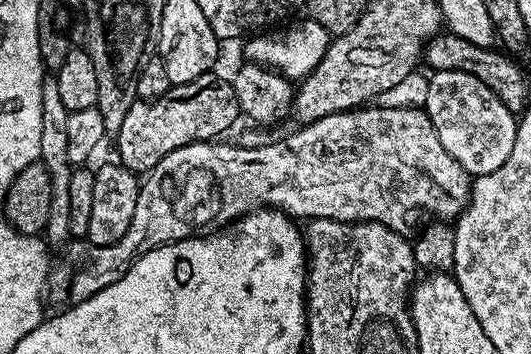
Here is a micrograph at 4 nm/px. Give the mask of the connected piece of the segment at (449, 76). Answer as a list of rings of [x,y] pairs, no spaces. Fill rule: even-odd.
[[[456,70],[434,71],[423,109],[437,130],[445,150],[472,177],[488,175],[501,168],[515,143],[514,123],[501,100],[472,73]],[[512,121],[512,122],[511,122]]]

